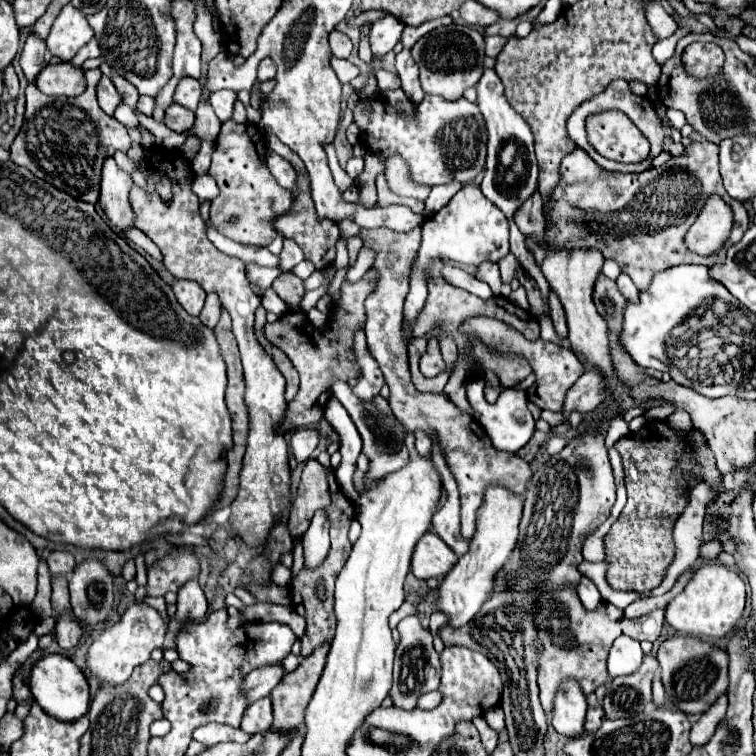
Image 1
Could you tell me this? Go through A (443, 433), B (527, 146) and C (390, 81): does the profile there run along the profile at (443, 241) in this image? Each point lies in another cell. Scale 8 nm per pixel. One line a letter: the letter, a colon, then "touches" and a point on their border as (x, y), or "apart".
A: touches (410, 276)
B: touches (493, 203)
C: apart

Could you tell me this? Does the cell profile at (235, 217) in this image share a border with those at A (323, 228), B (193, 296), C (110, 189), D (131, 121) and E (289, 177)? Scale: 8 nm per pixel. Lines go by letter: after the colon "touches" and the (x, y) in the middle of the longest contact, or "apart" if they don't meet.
A: touches (288, 211)
B: apart
C: apart
D: apart
E: touches (273, 175)

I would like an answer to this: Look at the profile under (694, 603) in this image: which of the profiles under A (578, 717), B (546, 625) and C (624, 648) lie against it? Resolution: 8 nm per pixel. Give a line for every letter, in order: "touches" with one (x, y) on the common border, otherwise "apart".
A: apart
B: touches (664, 617)
C: apart

